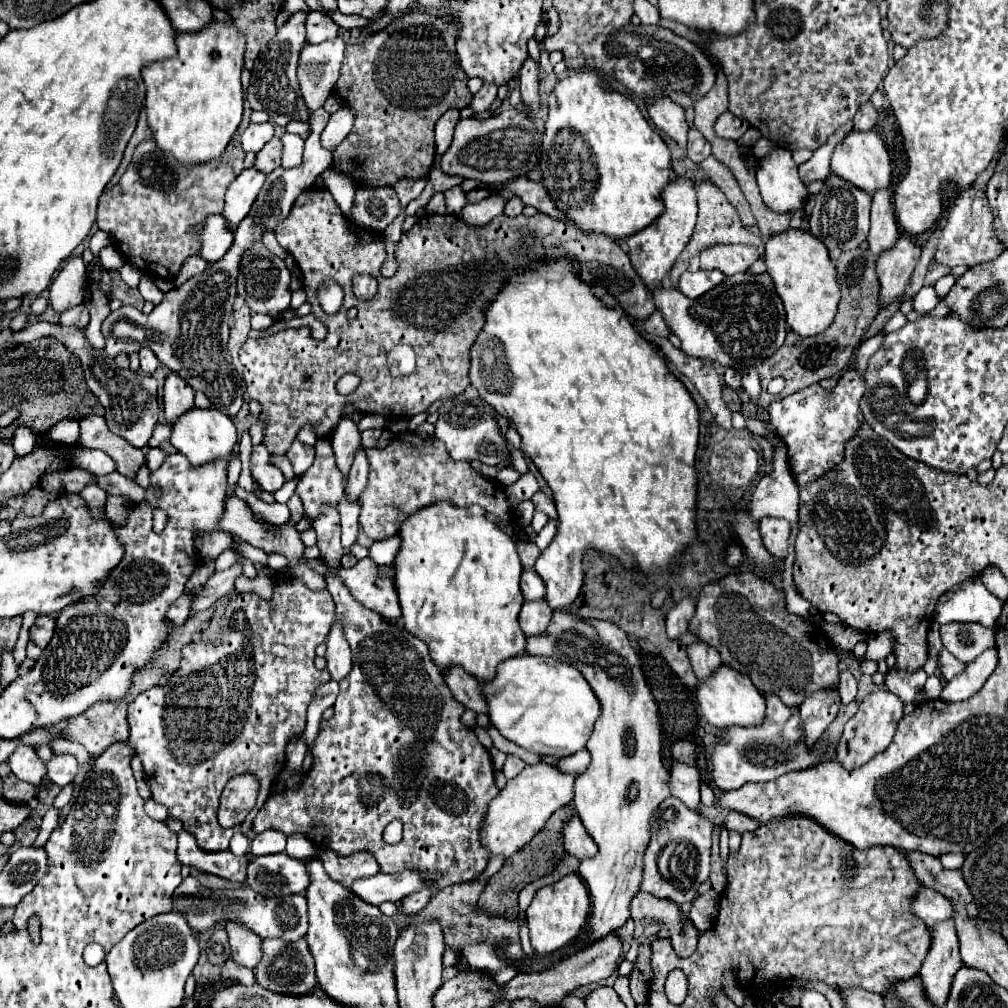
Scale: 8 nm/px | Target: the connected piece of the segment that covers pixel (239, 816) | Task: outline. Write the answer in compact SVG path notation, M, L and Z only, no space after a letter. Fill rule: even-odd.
M246 774L230 780L230 784L226 784L222 792L218 822L222 822L224 828L242 824L248 812L254 808L256 796L258 796L258 780L254 780L254 776Z

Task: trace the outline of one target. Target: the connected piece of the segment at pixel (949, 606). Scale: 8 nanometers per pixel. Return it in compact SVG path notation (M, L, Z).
M980 578L966 580L950 590L936 604L936 622L976 622L992 628L1002 614L1004 602L990 594Z

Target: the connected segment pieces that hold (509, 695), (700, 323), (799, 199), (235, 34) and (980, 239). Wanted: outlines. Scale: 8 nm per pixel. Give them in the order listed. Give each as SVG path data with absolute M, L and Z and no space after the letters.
M530 654L514 656L510 662L502 664L494 682L482 684L482 686L484 686L484 694L488 698L490 722L500 730L502 736L506 736L508 740L516 742L518 746L522 746L534 754L540 754L540 756L548 754L548 756L564 758L564 756L572 756L572 754L580 752L586 746L586 742L594 730L594 724L600 716L600 700L594 694L594 690L590 688L590 684L584 680L584 676L576 668L570 668L570 664L562 664L558 660L538 658L538 656L530 656Z
M744 272L730 276L696 300L690 300L676 288L658 288L652 298L668 328L680 338L686 356L730 366L738 372L752 368L760 358L772 356L784 344L788 332L784 306L768 274L754 276Z
M774 148L758 160L756 180L764 204L774 212L792 212L804 208L808 188L798 178L798 166L786 148Z
M214 24L214 28L206 28L206 32L196 32L194 36L190 36L190 32L178 32L176 44L178 44L176 58L150 64L142 74L146 84L148 126L152 130L158 148L176 158L176 162L180 162L182 166L208 164L224 154L226 146L230 144L234 132L242 122L244 92L240 84L240 72L244 56L244 36L234 26Z
M972 188L960 190L956 200L950 204L948 224L940 234L938 250L934 254L936 262L942 262L950 268L974 266L974 264L980 264L984 260L994 260L994 256L998 256L1002 250L1004 248L998 244L998 240L994 240L992 216L990 216L990 208L986 204L986 194L972 190Z

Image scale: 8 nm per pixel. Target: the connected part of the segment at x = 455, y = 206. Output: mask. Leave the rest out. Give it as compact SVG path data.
M460 186L446 190L444 196L446 196L446 208L448 208L450 214L458 214L464 208L464 204L466 204L466 194L462 192Z

